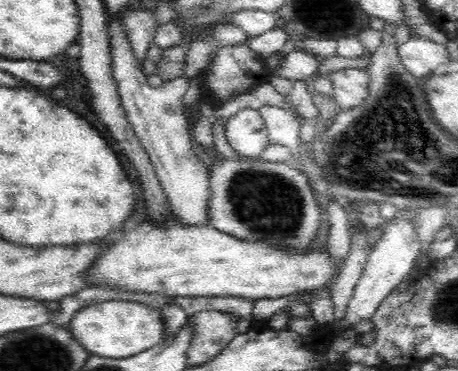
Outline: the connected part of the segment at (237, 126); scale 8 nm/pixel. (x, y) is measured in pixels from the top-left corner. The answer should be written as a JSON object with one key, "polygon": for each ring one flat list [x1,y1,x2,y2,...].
{"polygon":[[243,108,234,113,225,124,226,140,243,158,261,158,271,144,264,119,255,108]]}

